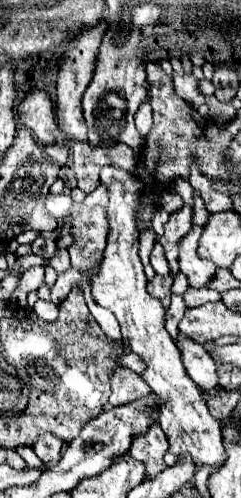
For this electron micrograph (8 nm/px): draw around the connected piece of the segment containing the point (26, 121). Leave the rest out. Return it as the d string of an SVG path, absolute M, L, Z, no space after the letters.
M32 90L26 94L22 104L18 106L20 122L32 130L36 140L44 146L56 144L58 140L58 124L52 108L52 100L44 90Z

